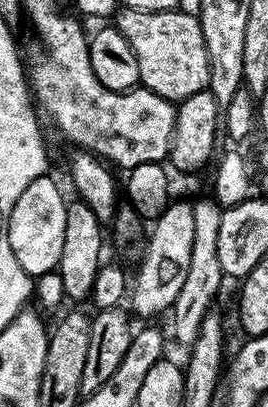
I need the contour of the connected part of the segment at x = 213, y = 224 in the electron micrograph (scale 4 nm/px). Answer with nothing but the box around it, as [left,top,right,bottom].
[169,198,224,345]

